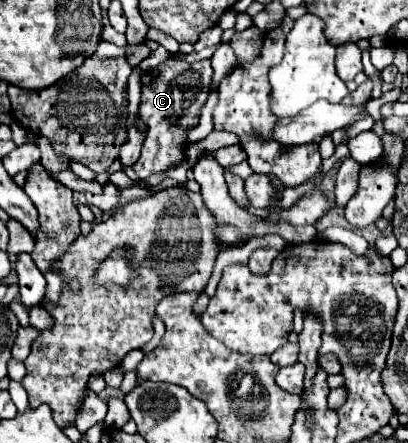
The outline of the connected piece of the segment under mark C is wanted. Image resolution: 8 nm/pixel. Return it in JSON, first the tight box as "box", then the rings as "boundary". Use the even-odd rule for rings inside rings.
{"box":[134,59,212,181],"boundary":[[[166,59],[162,65],[150,69],[142,75],[142,119],[148,125],[148,135],[142,147],[140,159],[134,163],[136,175],[146,181],[154,173],[170,169],[178,159],[182,159],[182,147],[188,131],[200,121],[200,109],[208,101],[212,87],[212,67],[210,59],[188,63],[180,59]]]}

